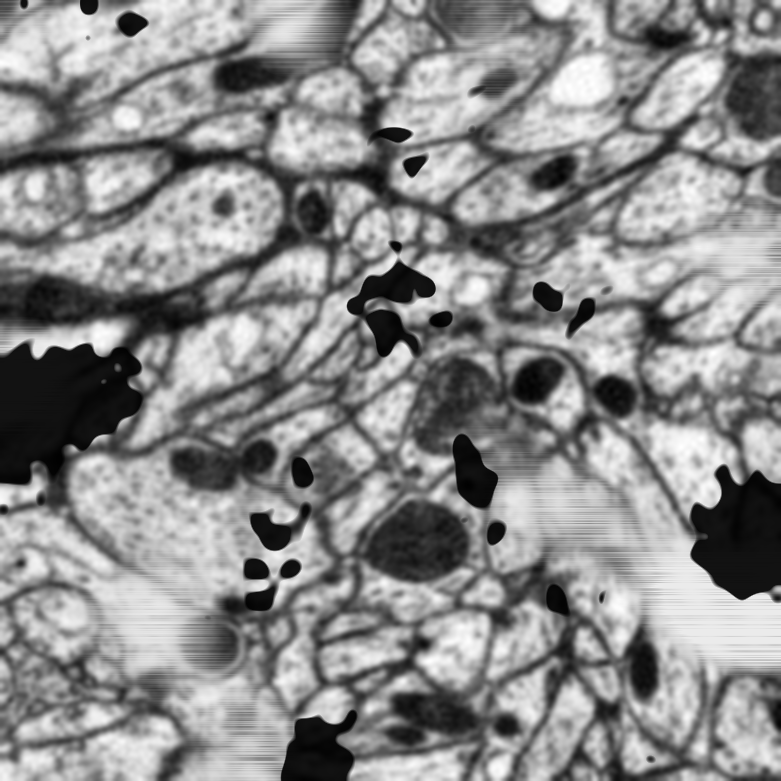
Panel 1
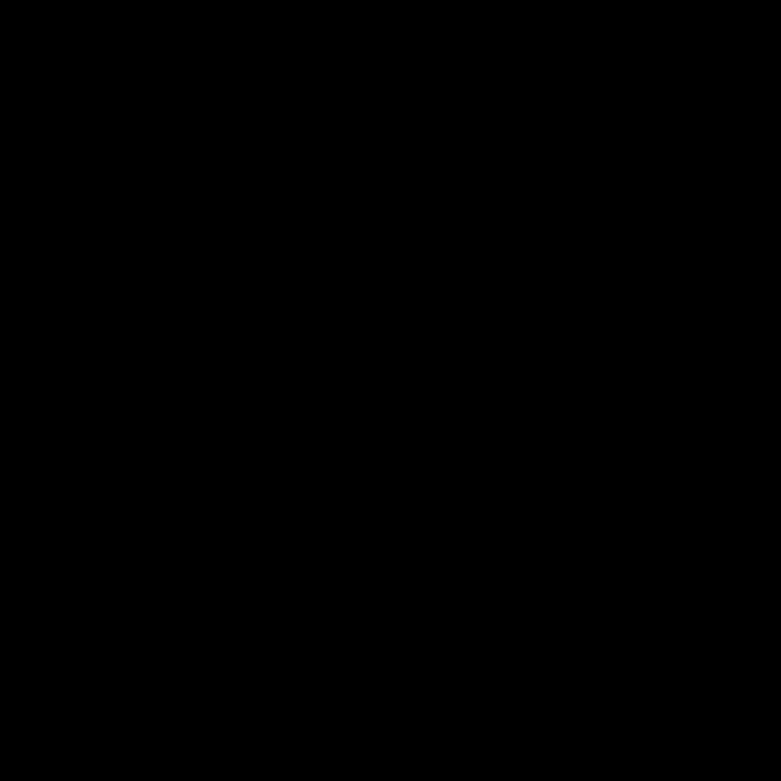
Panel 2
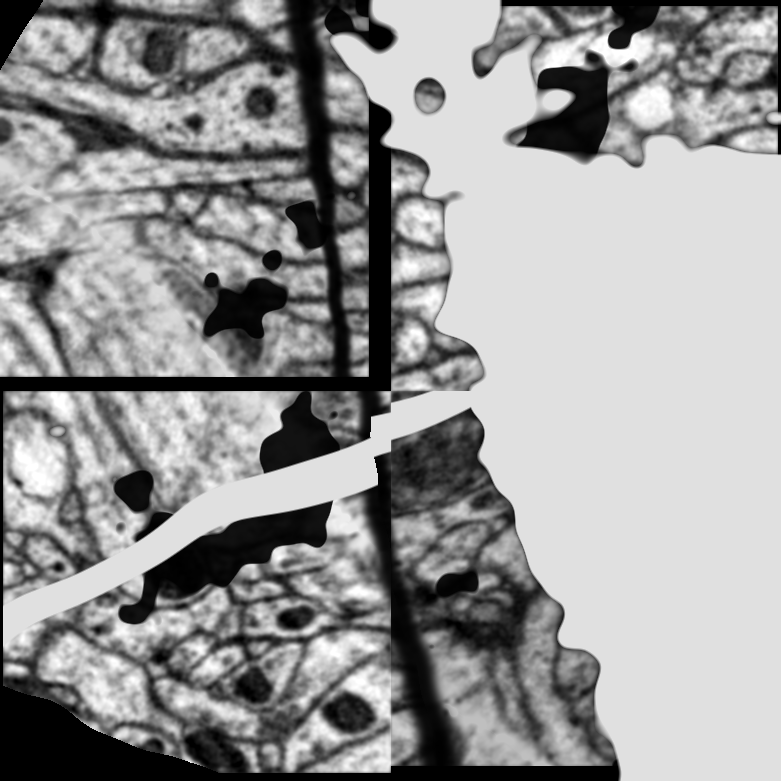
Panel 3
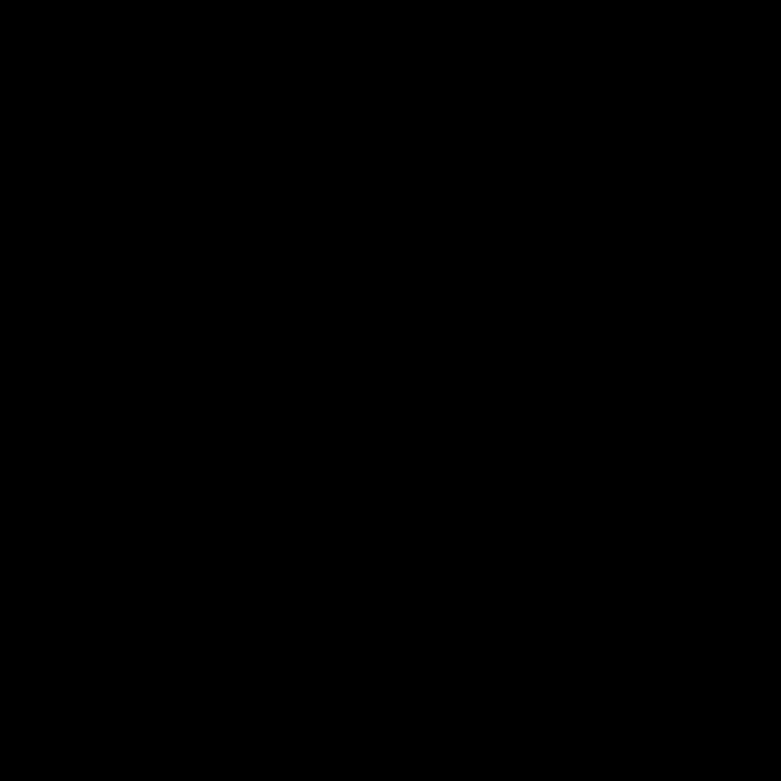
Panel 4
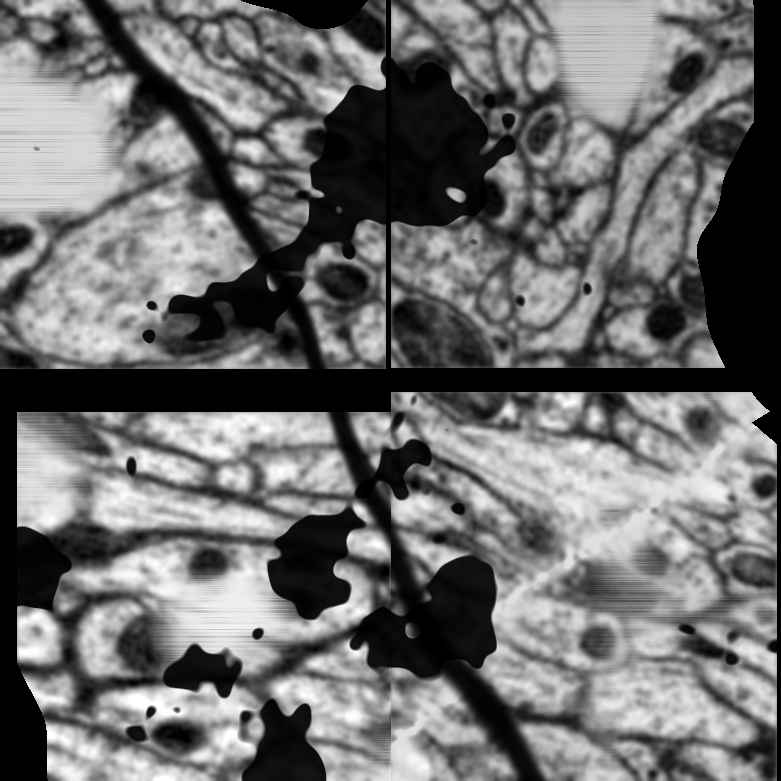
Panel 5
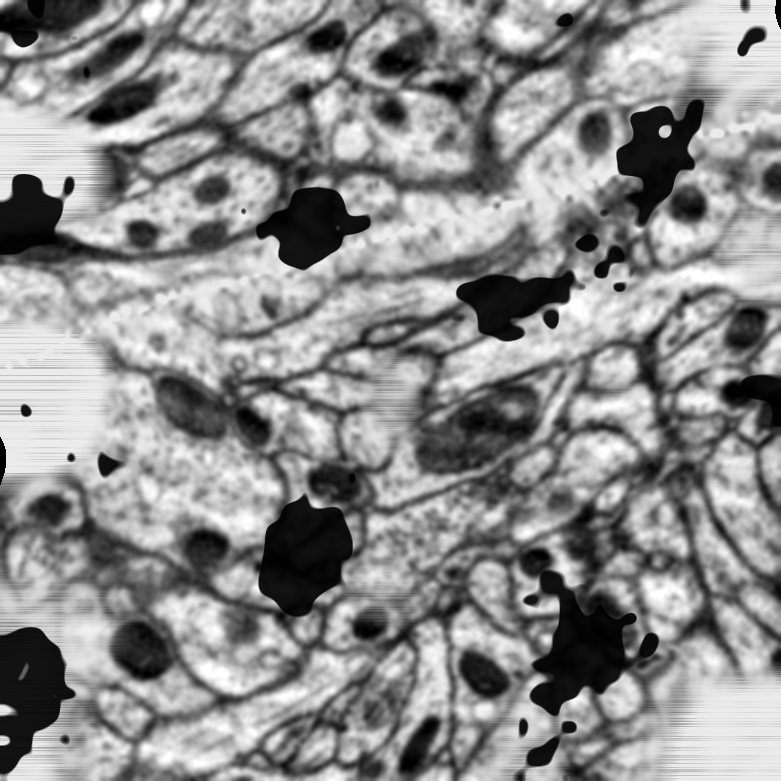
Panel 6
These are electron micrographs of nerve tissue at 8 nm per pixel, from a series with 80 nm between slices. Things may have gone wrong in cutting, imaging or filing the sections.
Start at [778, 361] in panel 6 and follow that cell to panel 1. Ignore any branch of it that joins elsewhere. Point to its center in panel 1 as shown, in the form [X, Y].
[769, 328]

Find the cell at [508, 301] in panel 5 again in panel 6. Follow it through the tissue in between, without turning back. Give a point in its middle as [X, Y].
[530, 469]

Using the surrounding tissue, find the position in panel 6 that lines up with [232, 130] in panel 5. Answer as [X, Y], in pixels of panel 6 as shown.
[296, 649]

